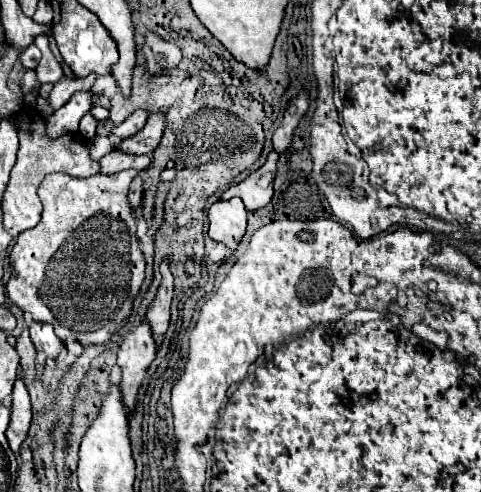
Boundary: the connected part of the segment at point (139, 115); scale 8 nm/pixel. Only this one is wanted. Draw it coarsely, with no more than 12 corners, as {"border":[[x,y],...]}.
{"border":[[136,109],[112,127],[116,139],[128,139],[144,127],[148,111]]}

